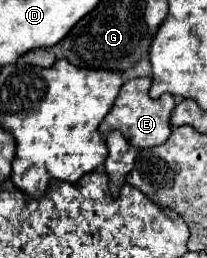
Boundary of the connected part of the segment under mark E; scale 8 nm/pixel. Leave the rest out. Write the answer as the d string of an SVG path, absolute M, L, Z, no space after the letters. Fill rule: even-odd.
M140 77L140 79L130 79L120 87L120 93L112 105L112 109L108 111L108 115L102 119L98 131L102 135L110 133L110 131L122 131L122 135L138 149L144 147L154 147L164 143L164 139L170 137L170 113L176 105L172 95L162 95L160 99L152 99L148 97L148 89L150 89L152 77Z

